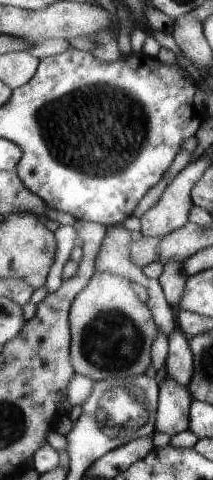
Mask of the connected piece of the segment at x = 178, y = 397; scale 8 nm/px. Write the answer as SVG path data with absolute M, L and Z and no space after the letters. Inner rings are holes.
M166 376L160 382L160 404L156 432L171 438L190 429L190 407L193 404L191 390L177 380Z

